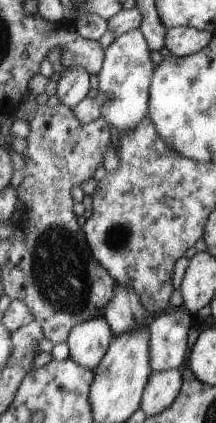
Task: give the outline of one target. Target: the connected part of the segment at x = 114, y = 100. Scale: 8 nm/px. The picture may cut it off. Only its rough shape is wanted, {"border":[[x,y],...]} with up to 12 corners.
{"border":[[141,30],[106,49],[95,101],[123,133],[149,113],[156,66]]}

